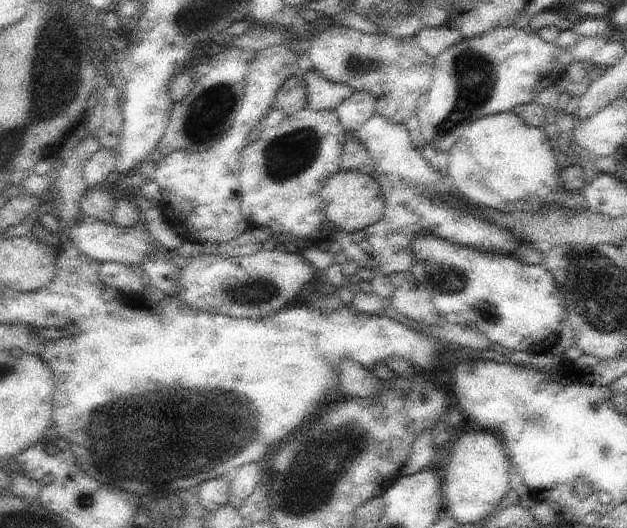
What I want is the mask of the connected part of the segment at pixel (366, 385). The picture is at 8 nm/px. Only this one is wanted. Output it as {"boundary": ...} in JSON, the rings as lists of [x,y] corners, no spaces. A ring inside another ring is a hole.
{"boundary":[[[348,359],[340,366],[340,389],[343,396],[372,399],[381,392],[382,380],[368,368]]]}

